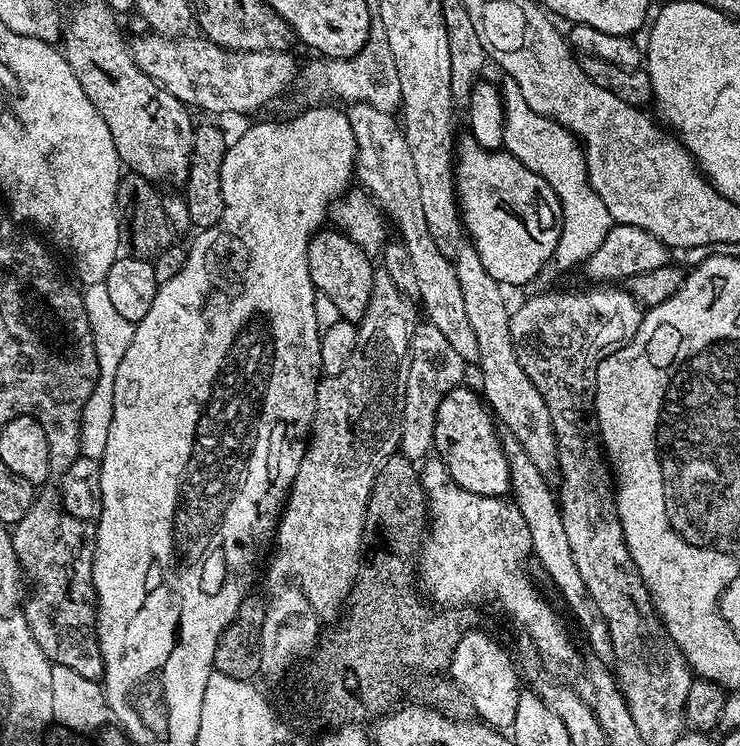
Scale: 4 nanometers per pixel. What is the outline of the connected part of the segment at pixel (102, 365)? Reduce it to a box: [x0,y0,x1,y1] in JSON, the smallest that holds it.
[80,283,134,460]

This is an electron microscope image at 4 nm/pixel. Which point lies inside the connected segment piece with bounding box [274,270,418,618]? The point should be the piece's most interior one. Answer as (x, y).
(356, 425)

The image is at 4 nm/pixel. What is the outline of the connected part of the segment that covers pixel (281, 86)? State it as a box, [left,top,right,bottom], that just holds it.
[130,34,298,112]

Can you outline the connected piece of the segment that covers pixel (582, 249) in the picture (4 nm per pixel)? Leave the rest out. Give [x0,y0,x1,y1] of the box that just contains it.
[502,76,614,268]

